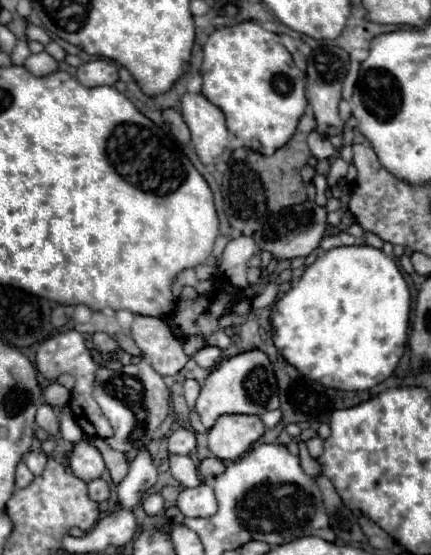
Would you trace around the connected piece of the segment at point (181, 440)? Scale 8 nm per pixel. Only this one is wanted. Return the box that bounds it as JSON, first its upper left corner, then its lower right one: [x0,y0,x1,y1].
[169,428,195,454]

